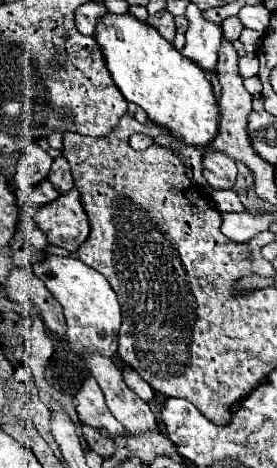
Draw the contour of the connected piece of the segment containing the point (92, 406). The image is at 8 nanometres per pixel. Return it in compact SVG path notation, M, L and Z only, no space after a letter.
M92 376L84 378L76 394L76 410L84 424L98 428L104 436L114 438L118 434L124 434L124 426L120 426L120 422L116 422L116 418L108 410L104 402L104 394Z

